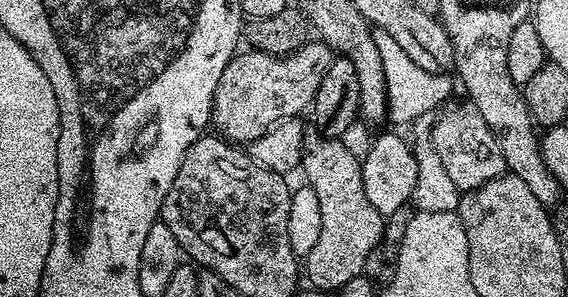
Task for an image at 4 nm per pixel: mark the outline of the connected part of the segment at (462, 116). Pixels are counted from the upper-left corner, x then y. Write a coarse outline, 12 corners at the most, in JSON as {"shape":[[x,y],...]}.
{"shape":[[476,105],[439,111],[432,143],[461,192],[508,170]]}

